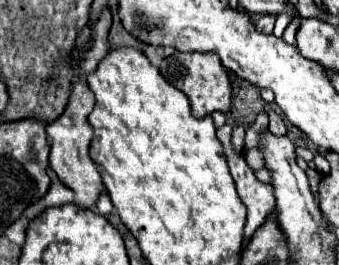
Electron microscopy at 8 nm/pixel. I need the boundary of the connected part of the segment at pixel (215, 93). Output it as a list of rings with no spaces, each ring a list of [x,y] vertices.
[[[175,51],[167,59],[161,61],[161,75],[181,89],[191,103],[193,115],[197,119],[211,115],[213,111],[225,113],[231,107],[231,81],[227,77],[227,71],[221,67],[217,55],[205,55],[205,53],[179,53]]]

